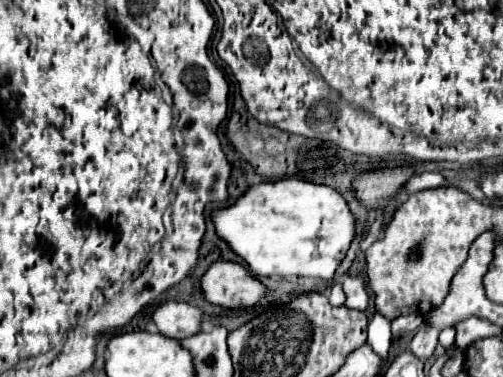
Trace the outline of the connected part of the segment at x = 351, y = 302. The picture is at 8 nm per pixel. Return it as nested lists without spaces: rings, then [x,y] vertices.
[[[346,276],[344,282],[342,282],[342,288],[344,288],[344,294],[346,294],[344,306],[366,310],[366,306],[368,306],[368,290],[366,290],[366,284],[364,284],[362,278]]]

